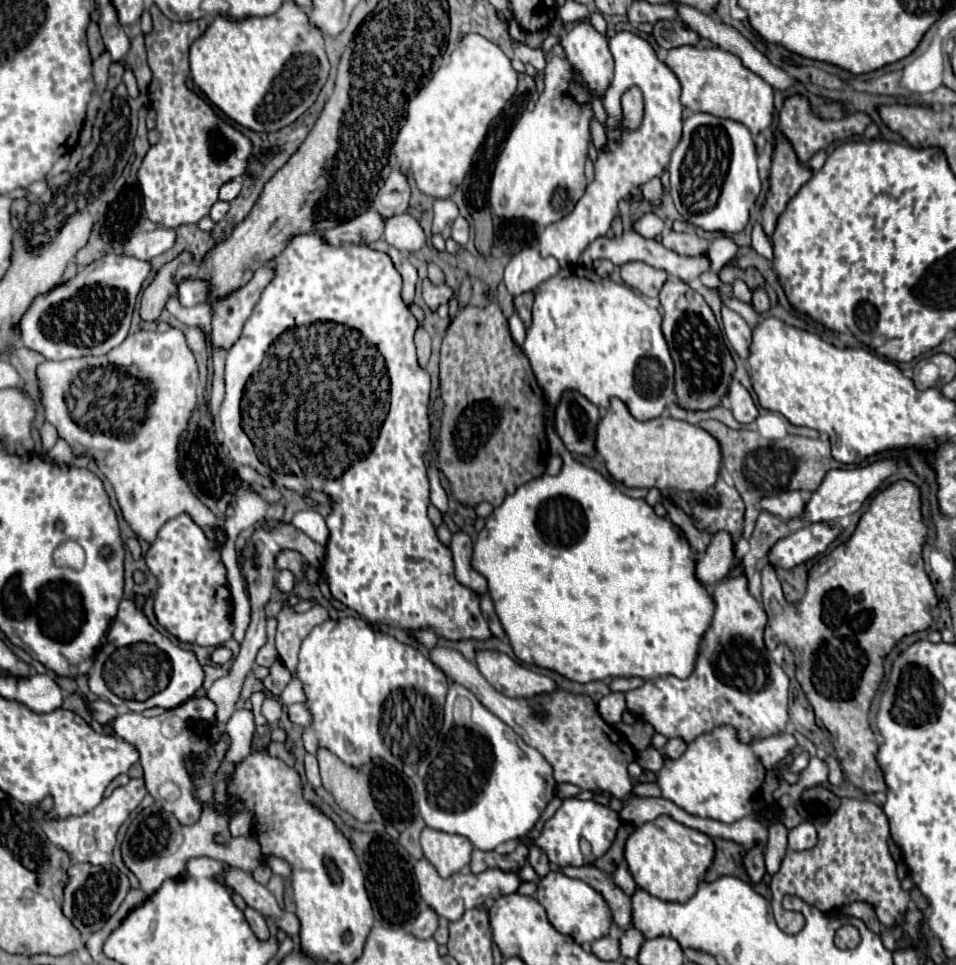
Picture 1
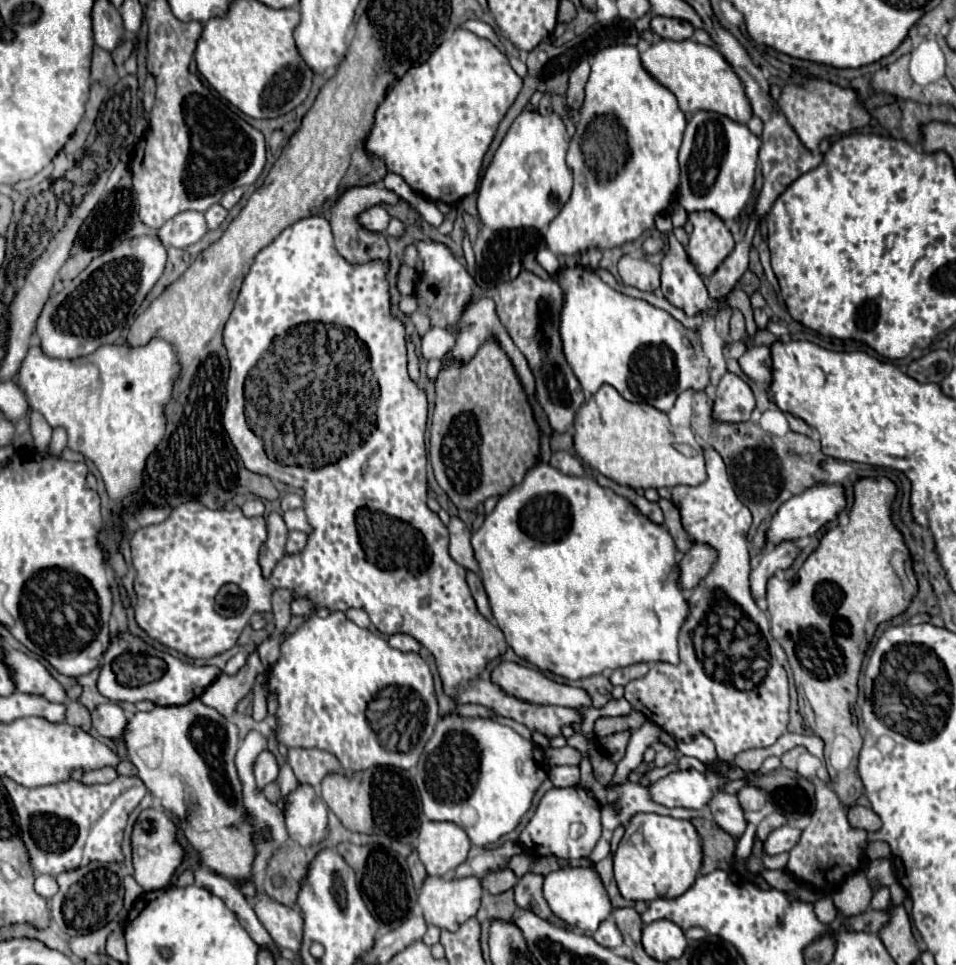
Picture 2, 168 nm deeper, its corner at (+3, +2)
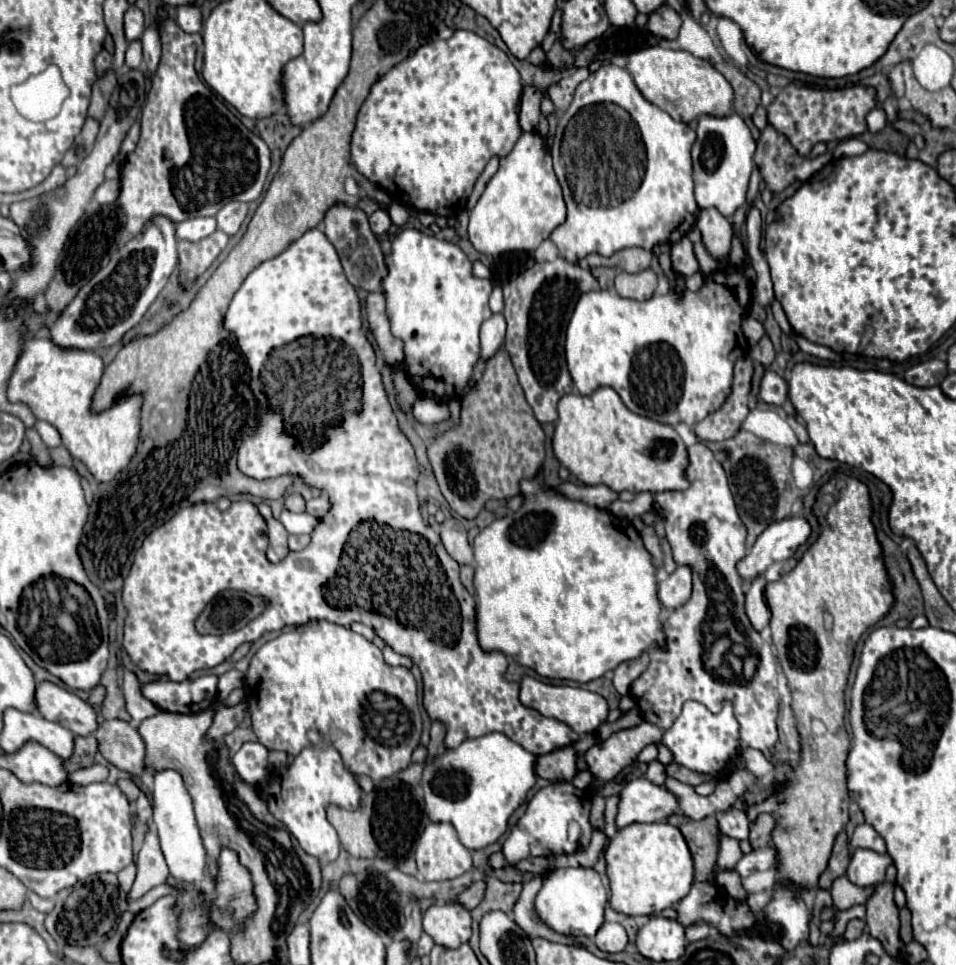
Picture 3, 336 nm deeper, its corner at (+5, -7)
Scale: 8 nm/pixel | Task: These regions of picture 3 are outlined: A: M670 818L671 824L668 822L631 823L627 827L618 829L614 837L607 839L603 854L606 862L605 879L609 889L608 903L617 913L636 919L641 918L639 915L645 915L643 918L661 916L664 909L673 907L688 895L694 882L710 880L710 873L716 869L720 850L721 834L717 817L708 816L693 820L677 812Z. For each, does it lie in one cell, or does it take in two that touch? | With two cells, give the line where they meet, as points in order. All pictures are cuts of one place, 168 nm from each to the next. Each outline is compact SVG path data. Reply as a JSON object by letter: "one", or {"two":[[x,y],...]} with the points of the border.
{"A":{"two":[[672,823],[677,827],[688,846],[693,862],[694,881]]}}

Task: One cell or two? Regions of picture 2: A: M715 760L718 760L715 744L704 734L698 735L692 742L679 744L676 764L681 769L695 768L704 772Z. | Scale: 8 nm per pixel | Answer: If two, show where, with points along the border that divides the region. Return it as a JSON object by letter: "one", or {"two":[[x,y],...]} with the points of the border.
{"A":{"two":[[679,754],[696,757],[706,766]]}}

